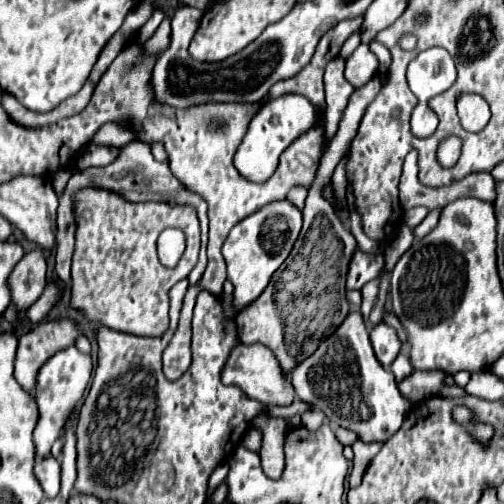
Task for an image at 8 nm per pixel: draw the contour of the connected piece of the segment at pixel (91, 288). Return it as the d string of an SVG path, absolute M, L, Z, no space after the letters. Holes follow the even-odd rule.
M91 187L75 195L75 219L77 219L77 231L75 231L77 245L75 245L75 257L73 257L73 269L71 269L71 275L73 275L71 307L95 327L99 325L99 327L107 327L107 329L123 331L131 335L149 335L149 337L163 335L169 327L169 289L177 281L187 277L197 263L199 219L195 217L195 209L187 205L171 205L171 203L127 203L125 199L121 199L109 189ZM167 227L179 227L187 235L187 249L181 261L177 263L177 267L173 269L167 269L159 263L157 247L155 247L157 235Z

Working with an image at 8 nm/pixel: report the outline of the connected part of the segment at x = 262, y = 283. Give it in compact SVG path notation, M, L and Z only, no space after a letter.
M283 199L283 201L275 201L261 207L259 211L245 217L231 229L227 241L223 243L223 257L227 263L229 281L235 287L233 303L237 311L247 307L251 301L255 301L261 295L271 275L289 257L293 243L299 237L301 221L303 221L301 211L289 199Z

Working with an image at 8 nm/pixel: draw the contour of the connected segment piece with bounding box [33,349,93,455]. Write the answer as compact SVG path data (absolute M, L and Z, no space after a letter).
M77 349L59 351L41 367L37 377L37 389L35 389L35 399L39 405L39 421L37 421L33 439L37 445L37 455L47 455L55 439L63 433L63 427L69 421L69 415L77 407L77 401L81 401L83 391L89 385L91 369L93 369L91 357L79 353Z

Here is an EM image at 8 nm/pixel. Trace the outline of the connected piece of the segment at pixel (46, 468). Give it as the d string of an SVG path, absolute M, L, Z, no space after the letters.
M47 455L47 459L35 461L35 477L39 479L45 497L55 497L59 493L59 481L61 481L61 467L59 461L53 455Z

